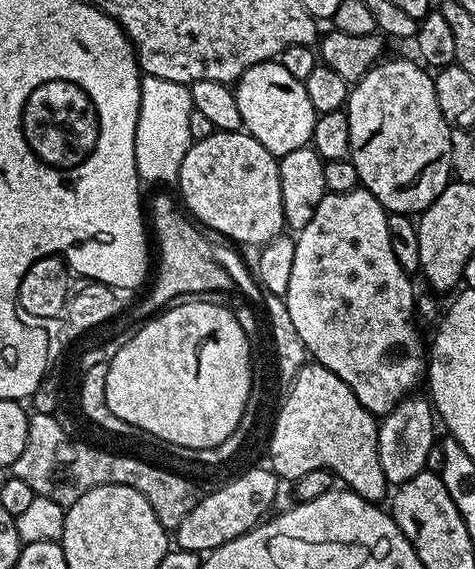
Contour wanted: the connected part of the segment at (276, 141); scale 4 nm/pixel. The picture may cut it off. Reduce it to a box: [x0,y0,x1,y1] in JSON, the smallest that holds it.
[234,59,317,157]

